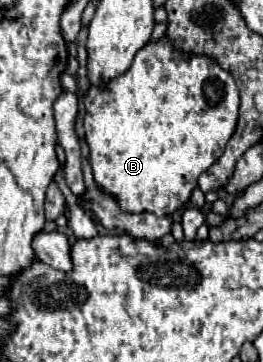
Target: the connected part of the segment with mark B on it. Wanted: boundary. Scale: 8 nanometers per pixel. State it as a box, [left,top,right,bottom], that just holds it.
[85,37,239,217]

